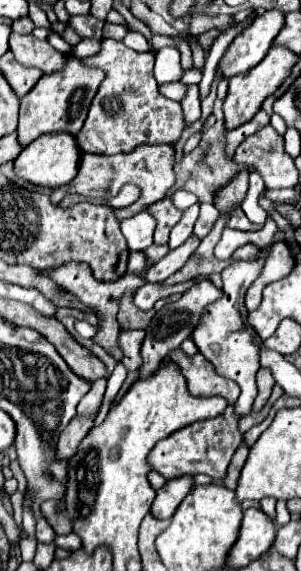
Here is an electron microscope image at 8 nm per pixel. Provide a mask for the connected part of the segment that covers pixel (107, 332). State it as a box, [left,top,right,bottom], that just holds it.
[41,263,143,361]

